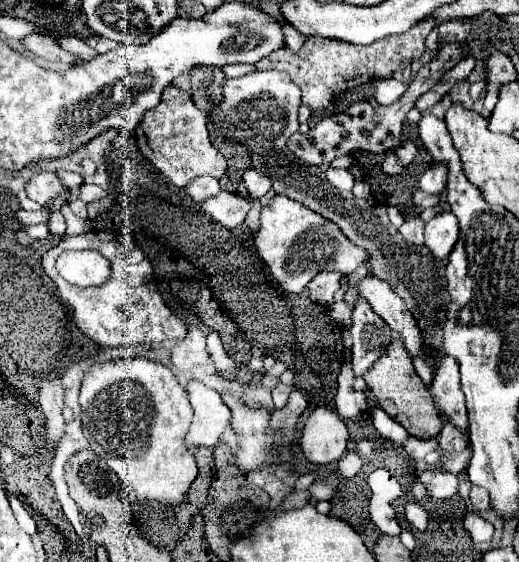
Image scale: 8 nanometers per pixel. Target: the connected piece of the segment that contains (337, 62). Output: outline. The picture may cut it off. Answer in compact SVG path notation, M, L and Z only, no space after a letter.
M432 16L422 18L412 26L412 30L404 34L394 34L388 38L380 38L372 42L370 46L356 46L356 44L346 44L346 42L312 42L314 38L308 38L304 46L298 52L292 52L286 44L280 50L274 50L268 58L262 58L256 64L256 70L266 70L266 68L276 68L294 80L294 84L300 86L302 90L302 104L308 106L312 112L316 110L326 110L332 112L336 106L336 98L340 92L344 92L361 77L363 84L372 79L389 79L394 76L394 72L406 62L420 58L424 52L424 40L430 34L430 30L438 24L438 20Z

